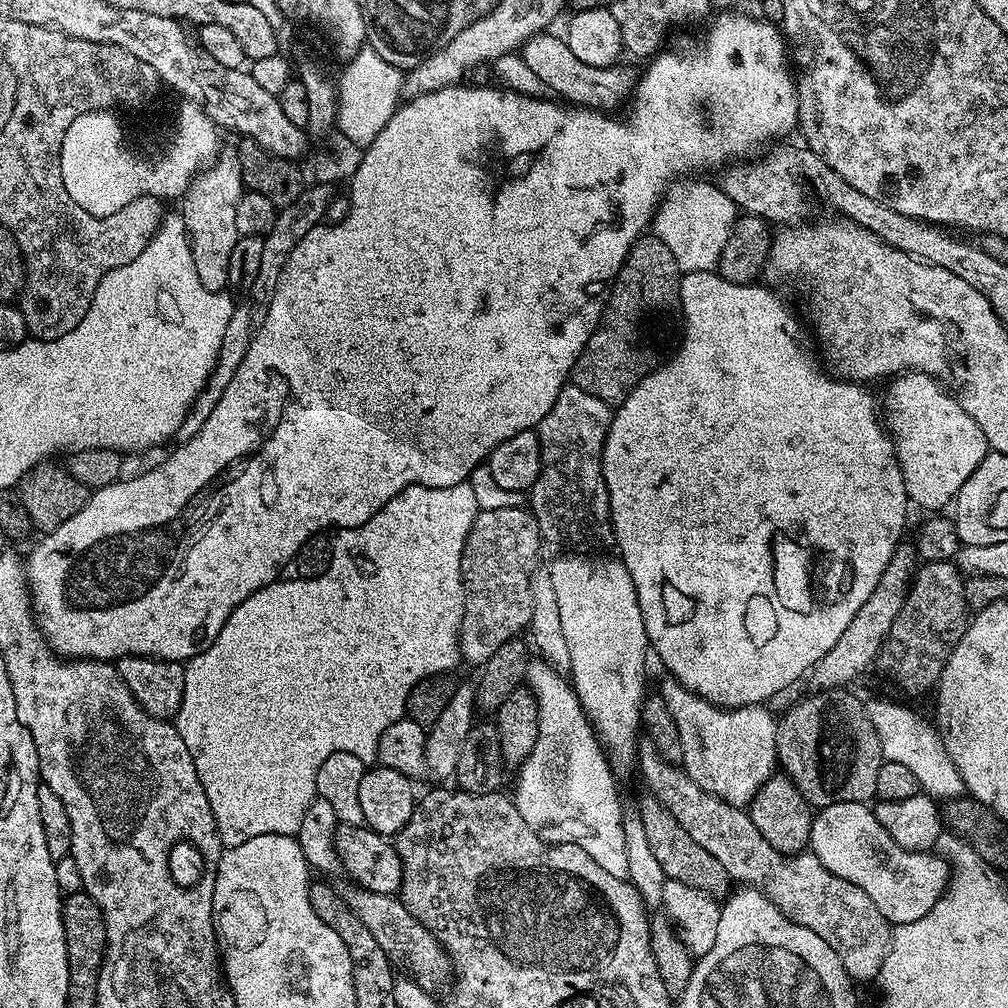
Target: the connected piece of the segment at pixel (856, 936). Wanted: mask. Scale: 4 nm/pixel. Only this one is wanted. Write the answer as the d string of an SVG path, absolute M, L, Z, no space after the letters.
M647 738L638 744L639 764L640 776L648 787L645 789L656 796L666 810L670 810L694 841L722 862L733 881L757 888L778 906L778 910L782 910L782 914L786 914L786 918L798 926L806 926L806 930L814 930L814 934L838 954L853 981L875 981L879 977L892 941L893 925L888 923L882 910L870 902L869 896L858 890L858 886L830 874L811 850L787 856L770 846L743 807L727 804L722 798L702 790L683 767L664 760Z

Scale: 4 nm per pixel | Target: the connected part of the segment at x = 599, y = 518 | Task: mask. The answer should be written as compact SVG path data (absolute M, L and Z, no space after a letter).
M569 382L558 394L550 414L538 425L542 466L530 489L530 510L547 543L565 544L568 550L604 550L613 543L610 498L602 474L602 454L612 414L609 405Z

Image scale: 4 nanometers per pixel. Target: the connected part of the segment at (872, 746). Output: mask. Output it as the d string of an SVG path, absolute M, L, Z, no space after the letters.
M829 688L817 691L817 696L804 696L788 713L779 717L776 726L776 758L783 775L792 779L794 786L819 810L838 802L868 802L876 796L878 770L885 758L878 742L878 730L870 722L865 701L844 688Z

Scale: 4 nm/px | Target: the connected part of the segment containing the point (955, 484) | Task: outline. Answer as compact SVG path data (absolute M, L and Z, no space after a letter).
M917 370L897 375L889 383L893 384L884 400L882 396L882 408L909 501L915 507L917 504L920 508L932 508L928 510L944 510L955 501L962 482L978 470L978 462L982 462L990 449L982 430L970 426L966 410L938 382L924 382L923 376Z

